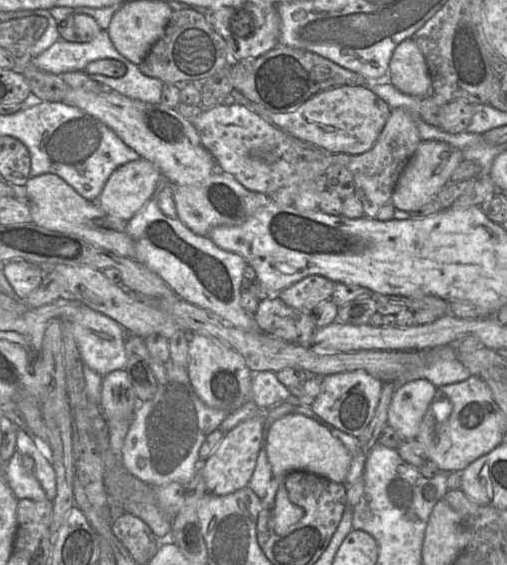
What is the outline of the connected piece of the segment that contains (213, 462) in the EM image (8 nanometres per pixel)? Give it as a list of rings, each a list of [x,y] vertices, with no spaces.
[[[261,413],[246,419],[224,433],[222,440],[205,460],[203,476],[208,494],[223,496],[248,486],[262,446],[263,415]]]

